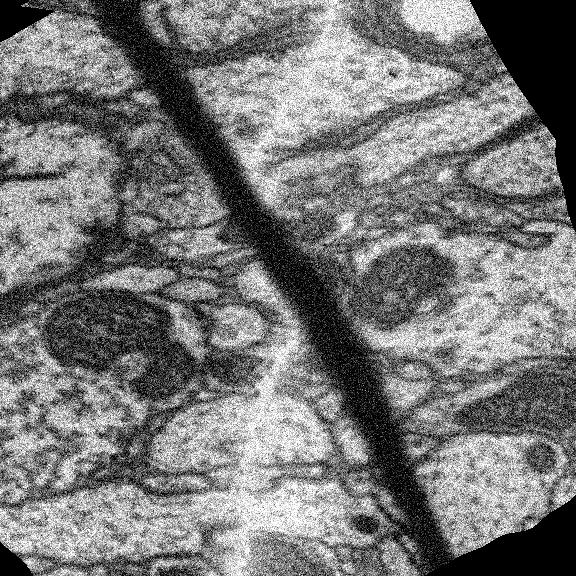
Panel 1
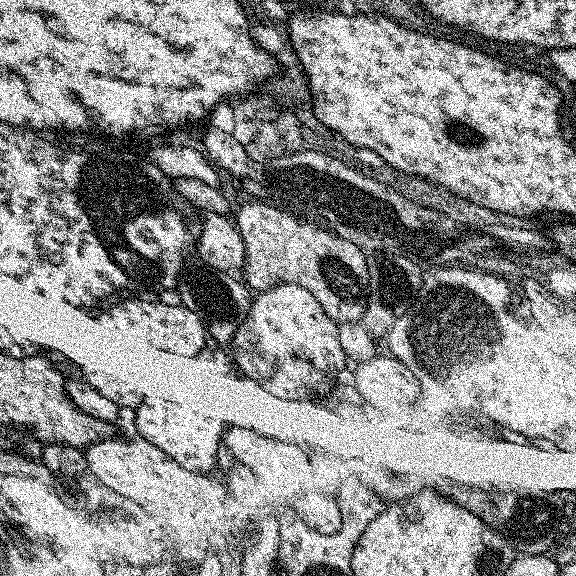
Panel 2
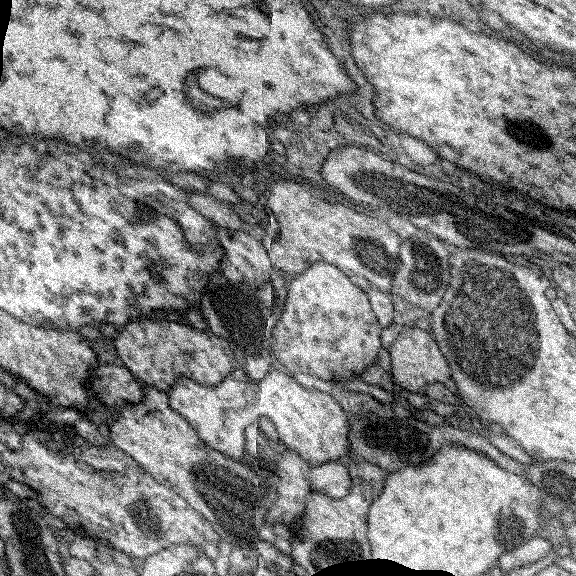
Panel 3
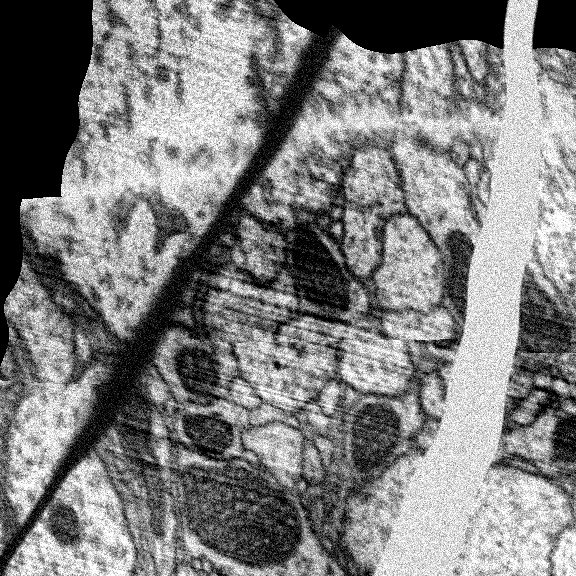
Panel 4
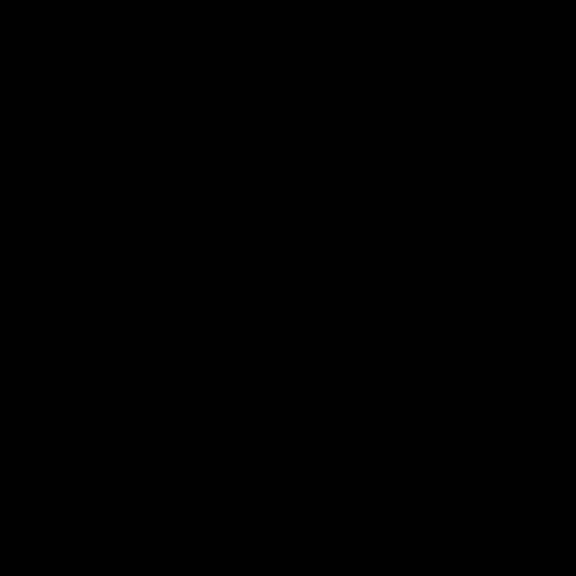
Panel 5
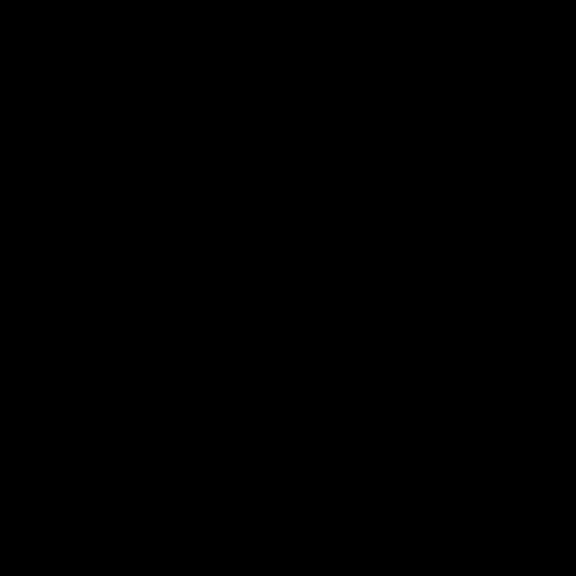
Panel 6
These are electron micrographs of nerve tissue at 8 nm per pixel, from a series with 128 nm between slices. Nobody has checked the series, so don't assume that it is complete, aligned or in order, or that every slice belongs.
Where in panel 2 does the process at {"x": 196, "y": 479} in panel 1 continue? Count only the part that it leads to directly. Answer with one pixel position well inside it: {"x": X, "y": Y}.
{"x": 82, "y": 395}

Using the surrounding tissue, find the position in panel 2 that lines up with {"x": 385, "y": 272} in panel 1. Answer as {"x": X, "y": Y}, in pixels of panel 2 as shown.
{"x": 450, "y": 314}

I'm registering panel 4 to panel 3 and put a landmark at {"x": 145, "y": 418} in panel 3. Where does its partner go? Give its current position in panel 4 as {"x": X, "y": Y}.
{"x": 439, "y": 207}

